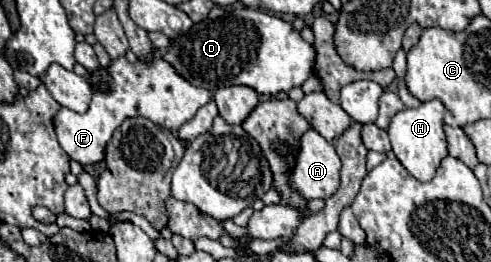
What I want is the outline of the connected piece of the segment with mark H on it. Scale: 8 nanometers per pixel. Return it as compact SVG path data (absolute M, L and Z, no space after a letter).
M439 100L423 102L419 108L405 108L393 116L389 126L389 138L393 144L393 152L399 162L421 182L429 182L435 176L441 160L447 156L447 142L443 134L443 112L445 106Z

